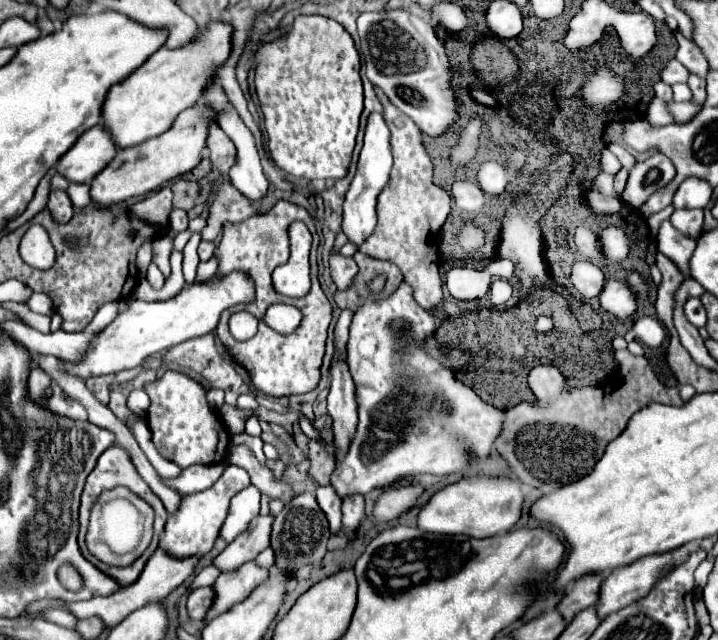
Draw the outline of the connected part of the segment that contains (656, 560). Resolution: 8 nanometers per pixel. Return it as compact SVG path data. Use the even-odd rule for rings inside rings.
M687 543L667 555L651 555L651 559L641 559L639 563L633 563L631 567L623 567L623 571L611 571L611 575L607 575L601 583L599 601L595 605L597 617L605 619L607 615L631 605L633 601L641 599L643 595L647 595L647 591L651 591L651 587L655 585L655 579L659 579L659 571L667 571L667 567L671 567L671 563L679 563L679 559L687 559L687 555L695 549L697 549L697 543Z

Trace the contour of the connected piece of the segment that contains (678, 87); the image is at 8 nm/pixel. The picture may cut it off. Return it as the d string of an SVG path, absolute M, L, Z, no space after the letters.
M675 83L673 85L673 101L689 101L691 89L687 83Z

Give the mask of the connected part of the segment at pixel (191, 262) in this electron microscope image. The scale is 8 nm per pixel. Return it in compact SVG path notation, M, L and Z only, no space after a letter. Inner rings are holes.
M193 233L189 243L183 249L183 275L187 283L195 281L195 271L199 265L199 257L197 257L197 245L201 241L201 233Z

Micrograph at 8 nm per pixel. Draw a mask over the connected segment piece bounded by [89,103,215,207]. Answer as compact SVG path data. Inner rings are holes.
M199 103L197 107L183 111L175 119L175 125L169 131L161 133L159 137L147 139L127 149L117 149L117 155L111 159L111 163L91 181L89 189L91 201L99 207L111 207L131 197L143 197L161 187L163 183L191 171L201 161L201 151L205 149L207 137L207 121L213 119L215 119L213 111Z

